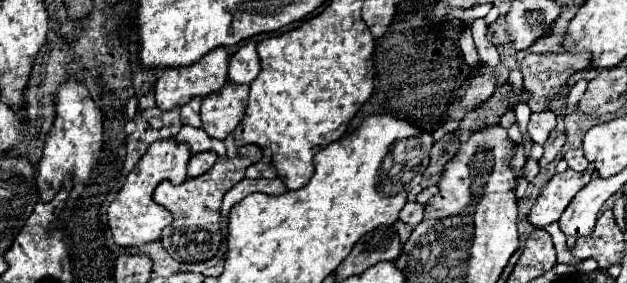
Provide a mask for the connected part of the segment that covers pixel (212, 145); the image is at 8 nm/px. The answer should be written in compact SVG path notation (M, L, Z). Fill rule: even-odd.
M182 126L182 130L176 136L176 140L190 144L192 154L198 154L198 152L214 152L214 154L218 154L218 158L226 158L226 146L224 146L224 142L210 138L202 128Z

